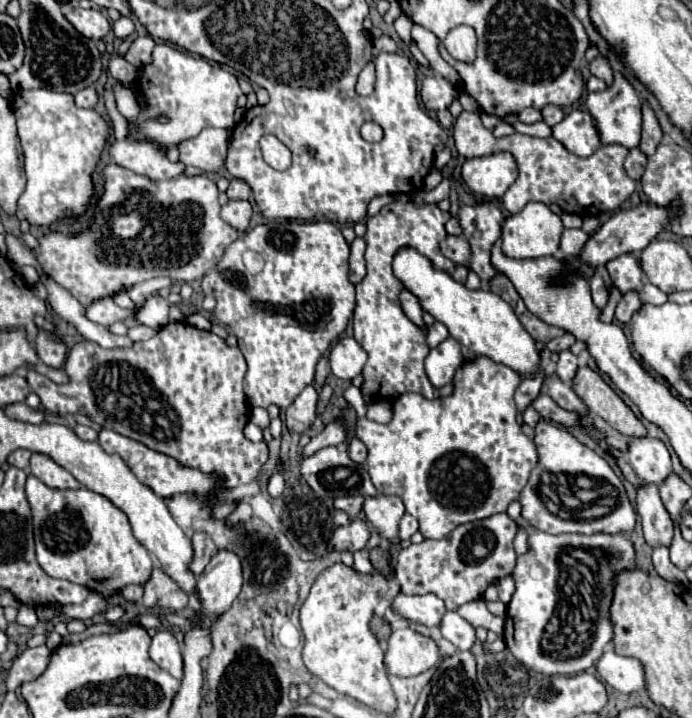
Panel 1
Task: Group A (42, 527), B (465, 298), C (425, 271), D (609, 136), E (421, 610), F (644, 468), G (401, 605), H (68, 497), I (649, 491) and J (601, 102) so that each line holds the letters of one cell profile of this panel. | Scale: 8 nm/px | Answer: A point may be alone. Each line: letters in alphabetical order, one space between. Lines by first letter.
A H
B C
D J
E G
F
I

